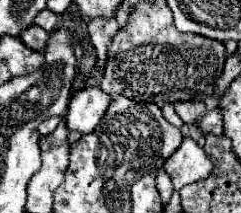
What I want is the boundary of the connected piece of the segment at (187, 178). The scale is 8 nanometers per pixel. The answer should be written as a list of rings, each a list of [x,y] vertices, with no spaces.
[[[184,139],[182,145],[176,149],[176,153],[166,159],[164,169],[172,179],[174,191],[178,191],[184,185],[206,179],[212,171],[212,165],[210,159],[206,159],[204,149],[198,147],[196,141]]]

